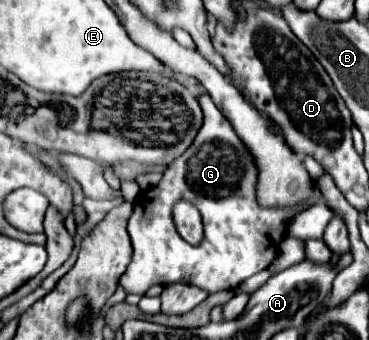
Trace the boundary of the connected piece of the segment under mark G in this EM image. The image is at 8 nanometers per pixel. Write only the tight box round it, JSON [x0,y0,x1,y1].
[119,94,321,296]

